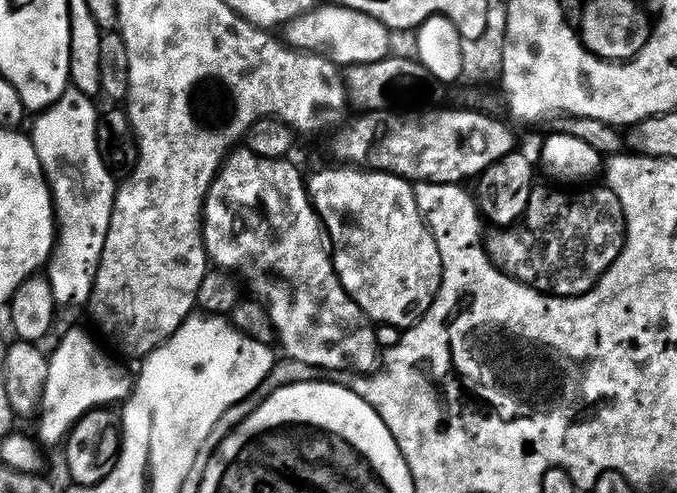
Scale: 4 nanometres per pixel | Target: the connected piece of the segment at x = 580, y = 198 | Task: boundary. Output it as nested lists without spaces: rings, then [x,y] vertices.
[[[607,186],[583,190],[548,187],[552,188],[533,187],[519,226],[487,233],[488,258],[505,276],[541,294],[553,298],[585,296],[624,249],[624,211]]]

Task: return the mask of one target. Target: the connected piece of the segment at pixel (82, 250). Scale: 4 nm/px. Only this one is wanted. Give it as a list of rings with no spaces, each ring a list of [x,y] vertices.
[[[69,87],[53,108],[35,117],[36,125],[30,131],[52,192],[58,231],[46,277],[60,306],[83,306],[91,301],[116,201],[118,180],[102,151],[102,116],[96,113],[96,103],[93,97]]]

